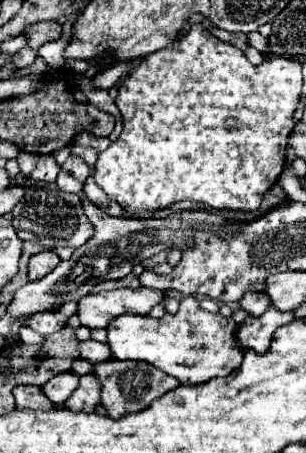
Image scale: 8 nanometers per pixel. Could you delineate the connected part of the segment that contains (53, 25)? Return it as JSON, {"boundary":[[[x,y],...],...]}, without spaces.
{"boundary":[[[46,21],[46,23],[36,23],[26,31],[26,37],[30,39],[30,49],[38,49],[46,41],[56,41],[62,37],[62,25],[58,21]]]}

